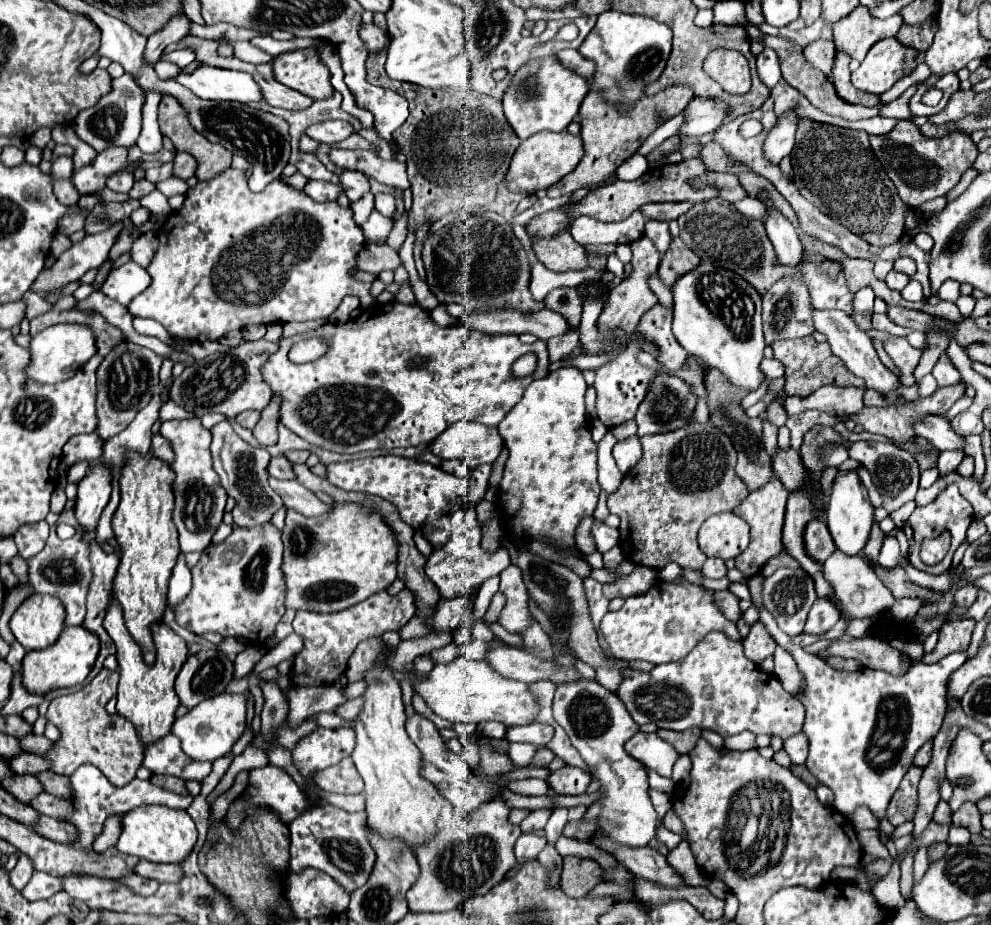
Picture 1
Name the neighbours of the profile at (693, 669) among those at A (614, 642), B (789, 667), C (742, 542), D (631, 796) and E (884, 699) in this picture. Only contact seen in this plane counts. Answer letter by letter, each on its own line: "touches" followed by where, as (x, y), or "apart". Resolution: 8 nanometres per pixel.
A: touches (696, 646)
B: touches (780, 684)
C: apart
D: touches (627, 708)
E: touches (803, 708)

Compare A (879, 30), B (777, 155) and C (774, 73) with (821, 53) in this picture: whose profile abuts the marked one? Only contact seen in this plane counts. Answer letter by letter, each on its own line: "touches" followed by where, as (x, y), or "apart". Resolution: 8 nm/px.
A: touches (834, 45)
B: apart
C: apart

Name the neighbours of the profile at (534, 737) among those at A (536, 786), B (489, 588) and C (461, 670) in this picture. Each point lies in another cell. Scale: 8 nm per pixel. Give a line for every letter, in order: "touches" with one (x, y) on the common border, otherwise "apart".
A: apart
B: apart
C: touches (520, 724)

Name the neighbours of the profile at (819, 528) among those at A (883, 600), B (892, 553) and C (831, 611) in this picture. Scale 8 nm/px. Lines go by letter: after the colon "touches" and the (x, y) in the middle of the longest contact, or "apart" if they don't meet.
A: touches (829, 555)
B: apart
C: apart

